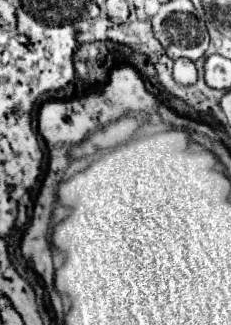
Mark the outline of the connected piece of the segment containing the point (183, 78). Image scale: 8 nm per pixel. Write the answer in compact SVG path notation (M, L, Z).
M177 59L173 67L173 79L181 85L193 85L197 81L197 67L189 59Z

